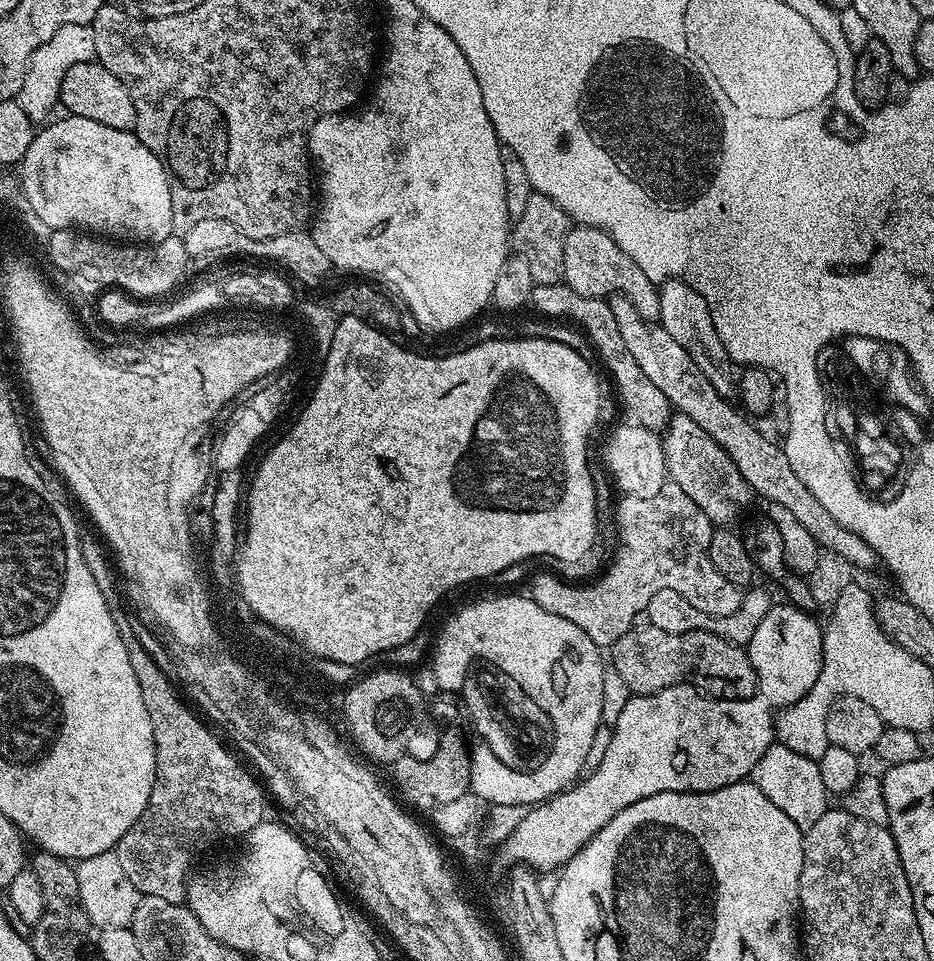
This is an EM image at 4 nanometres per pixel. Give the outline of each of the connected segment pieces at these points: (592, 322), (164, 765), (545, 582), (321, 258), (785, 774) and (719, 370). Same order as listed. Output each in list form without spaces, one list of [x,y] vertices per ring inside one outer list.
[[[563,282],[559,284],[537,284],[532,289],[531,307],[536,307],[544,316],[553,316],[560,320],[565,316],[573,320],[582,331],[588,335],[590,343],[596,347],[600,360],[604,363],[606,371],[612,375],[612,384],[624,403],[624,408],[629,412],[631,419],[643,428],[663,430],[667,428],[668,421],[673,415],[674,409],[668,403],[666,394],[642,374],[642,366],[634,362],[630,350],[626,350],[626,342],[622,342],[622,334],[618,334],[618,322],[614,319],[614,310],[607,299],[598,296],[583,296],[578,294],[570,285]]]
[[[87,530],[81,531],[82,558],[90,574],[94,574],[94,582],[98,582],[98,590],[102,590],[102,598],[106,598],[106,606],[110,606],[110,614],[118,626],[118,634],[122,634],[126,654],[130,654],[130,666],[134,666],[138,690],[142,690],[142,702],[146,702],[146,714],[152,716],[156,751],[156,777],[150,790],[148,808],[142,810],[138,822],[122,834],[114,851],[130,882],[134,882],[144,896],[184,904],[186,885],[196,855],[206,851],[215,840],[224,840],[227,836],[244,838],[255,830],[265,819],[266,792],[261,781],[224,749],[223,742],[211,732],[213,729],[180,701],[181,693],[172,689],[159,662],[144,649],[136,633],[137,625],[129,609],[124,609],[120,601],[122,592],[116,589],[116,580],[112,577],[113,565],[108,565],[101,541],[93,536]]]
[[[665,483],[658,494],[651,498],[621,495],[616,504],[616,540],[620,545],[616,548],[616,557],[612,565],[605,570],[604,576],[597,578],[593,584],[567,584],[548,572],[540,572],[532,580],[530,595],[542,610],[550,610],[550,614],[558,614],[558,618],[566,618],[586,634],[601,649],[611,649],[613,644],[622,638],[634,626],[636,615],[643,613],[648,607],[650,598],[658,594],[658,590],[678,590],[682,598],[686,598],[691,606],[708,616],[729,616],[738,610],[742,603],[741,585],[730,582],[714,570],[714,562],[710,562],[710,538],[714,531],[712,519],[682,490],[678,485]]]
[[[206,218],[203,222],[190,226],[190,230],[186,230],[182,234],[182,239],[186,254],[190,258],[201,258],[204,256],[204,252],[229,252],[232,258],[239,258],[239,256],[246,254],[248,256],[261,256],[262,259],[268,260],[272,264],[283,261],[288,263],[293,281],[299,283],[301,280],[304,284],[320,284],[327,278],[328,272],[333,271],[330,258],[326,258],[326,254],[322,254],[318,242],[314,242],[314,238],[304,230],[278,234],[274,238],[266,238],[265,240],[255,240],[254,238],[246,238],[246,234],[233,228],[230,222],[222,222],[218,218]]]
[[[773,742],[766,754],[758,758],[758,766],[754,766],[750,782],[758,786],[758,790],[762,790],[790,818],[790,822],[794,822],[794,826],[801,830],[814,826],[814,822],[818,822],[822,814],[830,811],[830,793],[822,782],[822,774],[818,774],[816,761],[790,750],[790,746]]]
[[[665,280],[659,285],[660,290],[660,319],[659,324],[694,358],[694,366],[706,374],[710,386],[718,390],[718,394],[725,398],[732,398],[738,392],[738,376],[734,371],[734,365],[730,354],[726,354],[726,346],[722,338],[718,338],[718,330],[714,330],[714,318],[710,318],[710,306],[706,306],[706,298],[698,294],[689,284],[683,284],[681,280]]]

